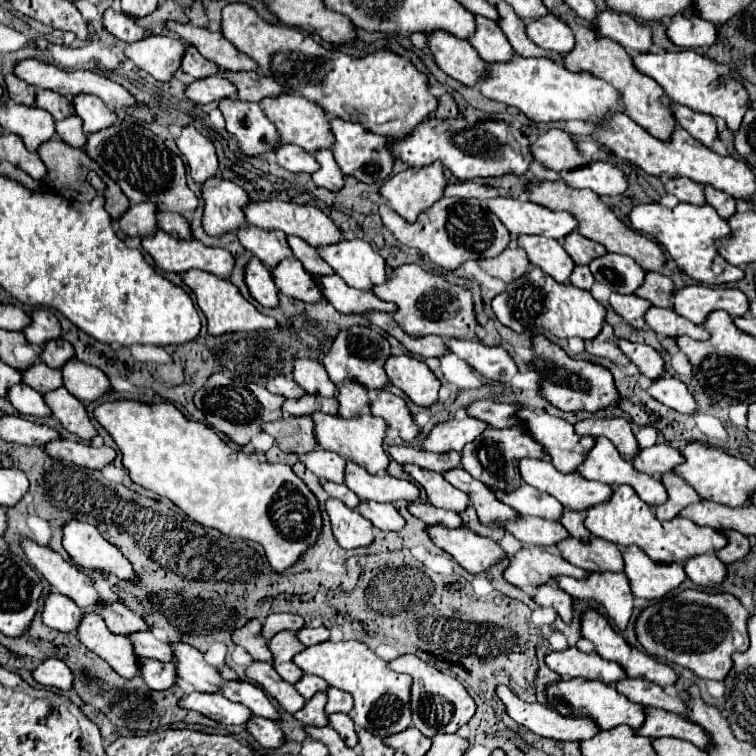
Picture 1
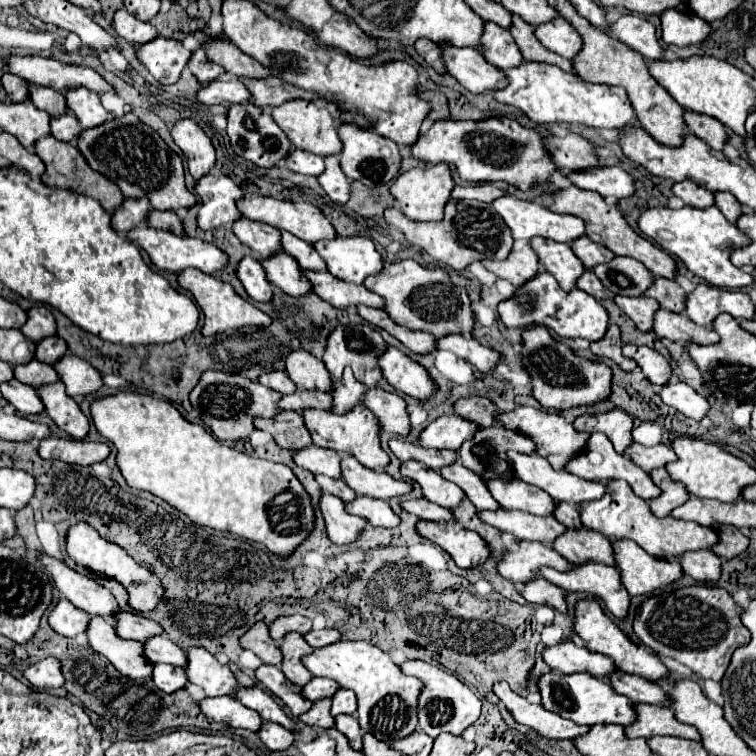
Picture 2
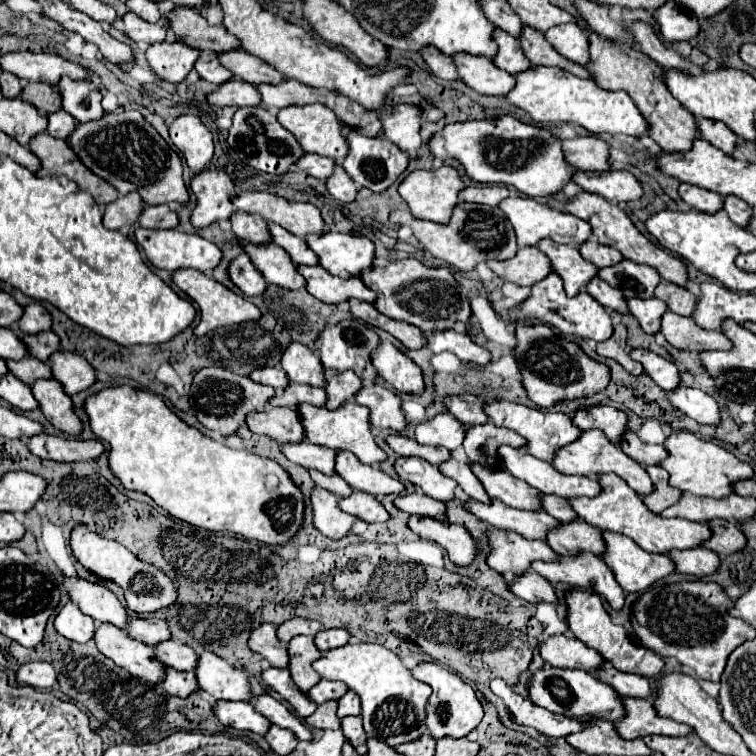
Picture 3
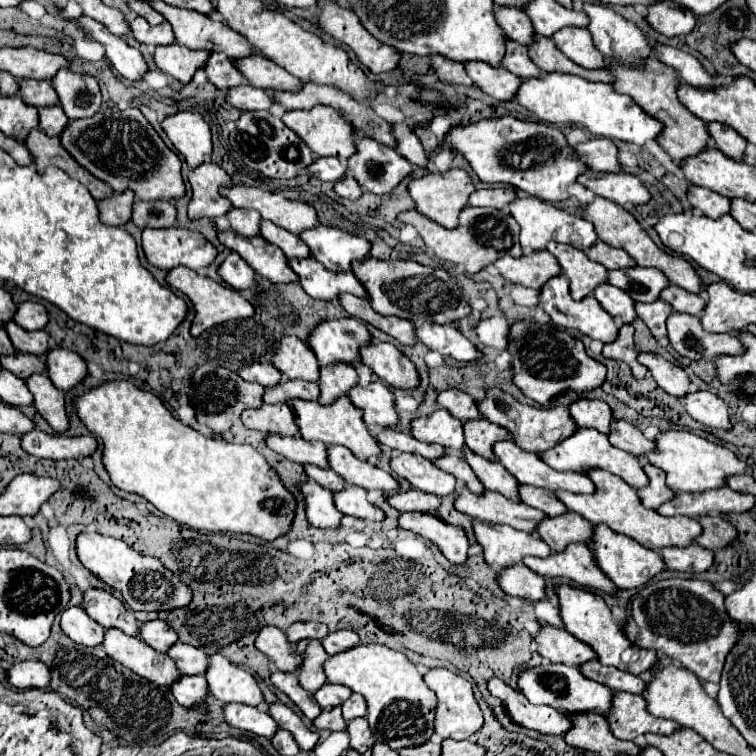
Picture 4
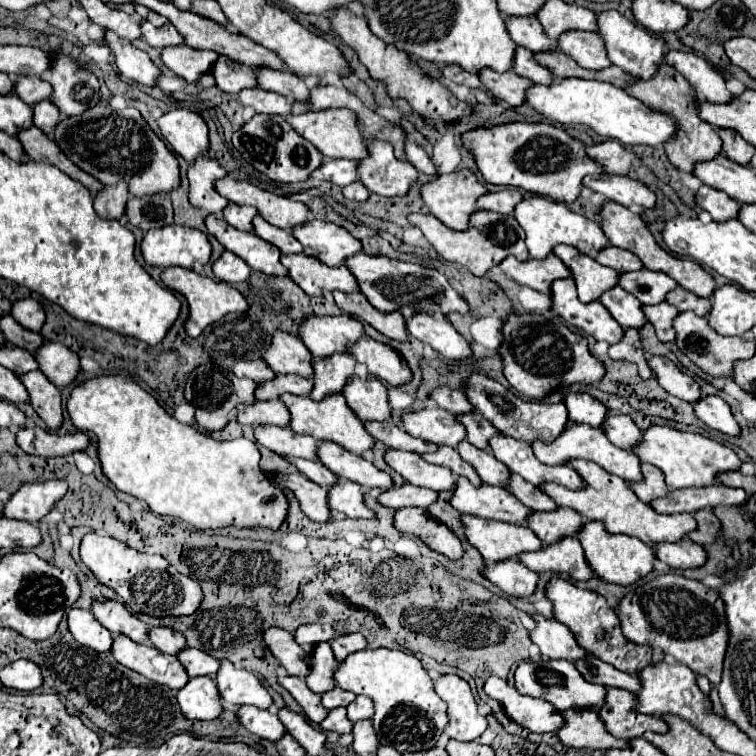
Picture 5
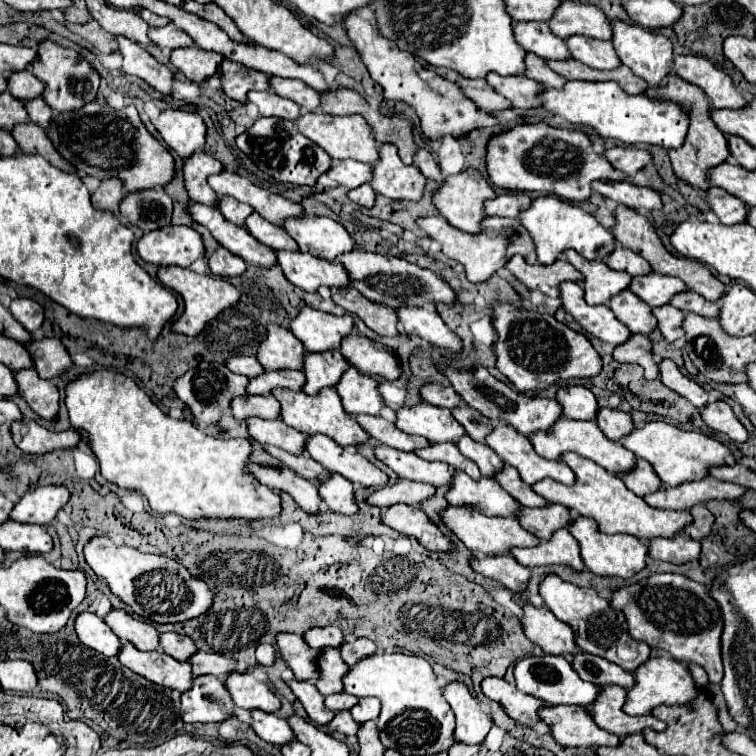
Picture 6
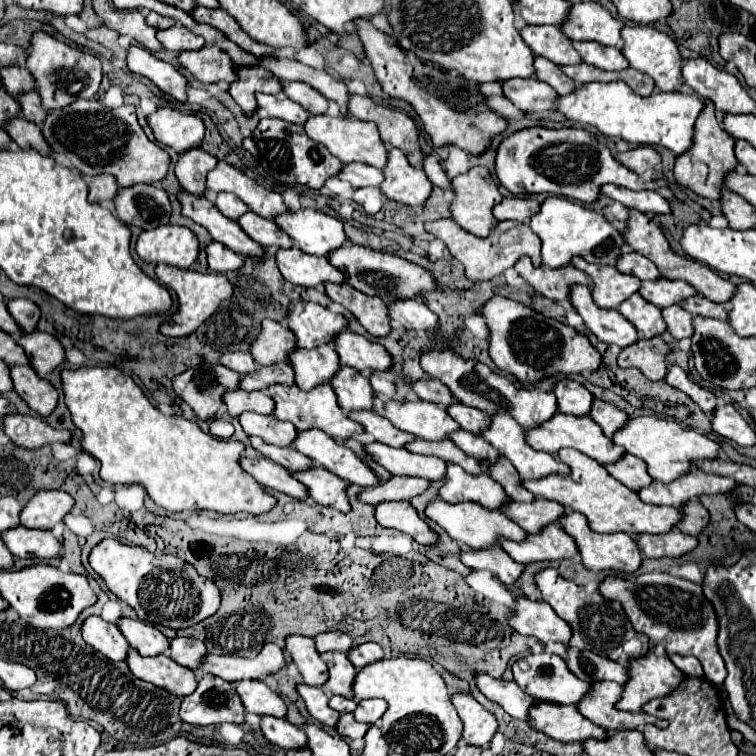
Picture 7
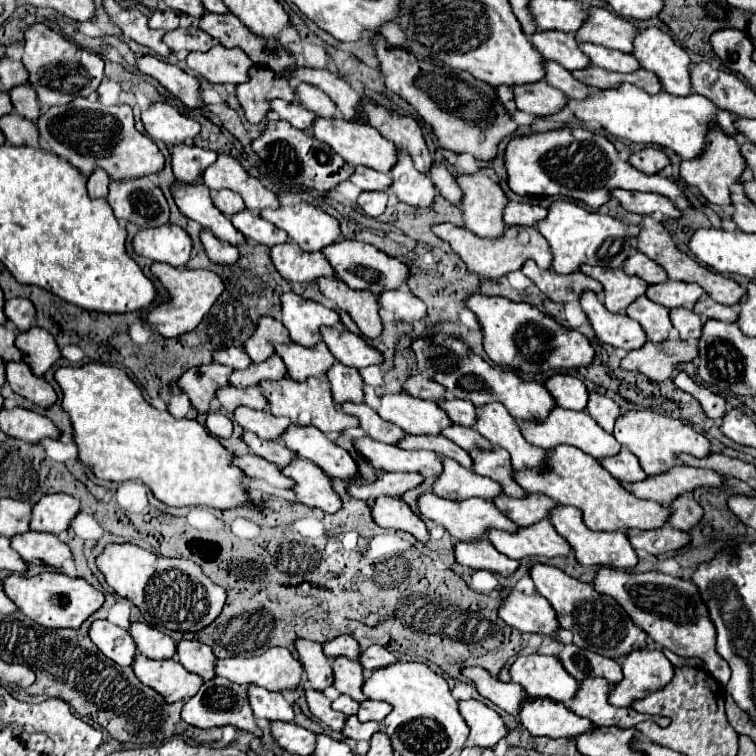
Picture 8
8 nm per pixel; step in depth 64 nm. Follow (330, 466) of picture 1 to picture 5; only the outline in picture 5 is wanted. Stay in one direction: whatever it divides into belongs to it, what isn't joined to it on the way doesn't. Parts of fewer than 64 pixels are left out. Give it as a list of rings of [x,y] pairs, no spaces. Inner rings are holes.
[[[258,426],[254,428],[254,436],[258,444],[264,448],[292,458],[306,458],[320,462],[318,458],[318,440],[302,434],[294,434],[290,428],[276,428],[276,426]]]

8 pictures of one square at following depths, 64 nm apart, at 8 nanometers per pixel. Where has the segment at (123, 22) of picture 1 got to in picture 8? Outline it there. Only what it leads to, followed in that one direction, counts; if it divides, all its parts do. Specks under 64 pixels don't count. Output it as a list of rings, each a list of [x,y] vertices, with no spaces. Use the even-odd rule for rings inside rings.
[[[190,24],[188,28],[170,30],[170,32],[164,34],[162,40],[164,40],[164,44],[172,52],[180,52],[180,50],[188,50],[188,52],[200,50],[200,52],[206,52],[212,46],[210,34],[198,30],[198,26],[194,26],[194,24]]]

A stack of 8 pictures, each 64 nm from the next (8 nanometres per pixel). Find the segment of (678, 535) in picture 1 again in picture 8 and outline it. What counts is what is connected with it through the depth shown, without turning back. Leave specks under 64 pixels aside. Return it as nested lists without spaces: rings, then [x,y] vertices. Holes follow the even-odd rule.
[[[556,446],[552,452],[548,452],[548,466],[528,472],[514,472],[514,478],[528,494],[538,492],[558,504],[582,510],[584,524],[596,532],[626,532],[632,528],[658,530],[666,526],[672,514],[664,504],[636,498],[616,478],[610,478],[610,474],[600,466],[596,458],[590,458],[590,454],[572,446]]]

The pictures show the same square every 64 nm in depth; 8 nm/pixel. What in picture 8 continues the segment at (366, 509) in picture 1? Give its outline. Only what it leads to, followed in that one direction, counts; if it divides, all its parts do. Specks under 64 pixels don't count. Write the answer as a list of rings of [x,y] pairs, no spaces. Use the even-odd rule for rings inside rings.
[[[298,458],[290,466],[282,468],[282,472],[296,482],[296,502],[310,508],[322,508],[324,512],[340,510],[342,500],[332,488],[332,478],[314,462]]]

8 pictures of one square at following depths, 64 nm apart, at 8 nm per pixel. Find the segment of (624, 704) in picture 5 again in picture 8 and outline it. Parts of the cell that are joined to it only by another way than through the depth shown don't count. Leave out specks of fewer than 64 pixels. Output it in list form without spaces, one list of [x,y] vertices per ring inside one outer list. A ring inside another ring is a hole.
[[[586,678],[580,682],[580,690],[574,696],[574,702],[568,702],[570,710],[578,716],[592,720],[596,726],[618,726],[618,728],[634,728],[644,720],[652,720],[658,726],[668,726],[671,720],[662,716],[640,714],[634,708],[614,708],[608,702],[612,684],[604,678]]]

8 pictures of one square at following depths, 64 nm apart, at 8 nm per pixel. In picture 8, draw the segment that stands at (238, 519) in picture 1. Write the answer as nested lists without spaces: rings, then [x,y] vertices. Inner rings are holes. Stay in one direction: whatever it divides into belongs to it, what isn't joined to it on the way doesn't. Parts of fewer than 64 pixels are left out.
[[[90,362],[80,368],[70,368],[70,366],[58,368],[54,376],[64,394],[62,408],[70,414],[72,420],[78,458],[90,464],[96,478],[110,482],[142,480],[152,490],[154,498],[174,508],[210,506],[218,510],[230,510],[240,506],[254,506],[244,486],[246,474],[232,464],[234,452],[224,448],[220,440],[212,436],[196,420],[178,420],[170,412],[160,412],[154,406],[150,406],[144,400],[142,390],[128,378],[124,370],[110,364]]]

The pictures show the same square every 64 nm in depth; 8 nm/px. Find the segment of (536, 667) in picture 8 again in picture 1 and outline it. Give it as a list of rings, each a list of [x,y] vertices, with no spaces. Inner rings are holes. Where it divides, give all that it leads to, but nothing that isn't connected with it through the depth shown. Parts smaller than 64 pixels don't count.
[[[590,680],[552,682],[548,686],[548,702],[556,712],[562,712],[564,716],[568,716],[570,710],[576,710],[576,708],[586,710],[586,714],[590,718],[594,718],[594,722],[598,722],[598,726],[602,730],[610,730],[610,728],[616,728],[620,724],[628,724],[630,728],[636,730],[646,720],[644,706],[630,702],[624,694],[618,694],[618,690],[612,684],[604,684],[604,682],[590,682]]]

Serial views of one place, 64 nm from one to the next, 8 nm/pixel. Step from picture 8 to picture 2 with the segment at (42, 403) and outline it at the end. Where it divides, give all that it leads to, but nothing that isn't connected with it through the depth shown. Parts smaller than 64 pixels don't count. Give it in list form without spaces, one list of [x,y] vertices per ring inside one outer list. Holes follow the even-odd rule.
[[[58,382],[54,386],[42,386],[38,390],[38,396],[42,398],[48,416],[64,432],[68,432],[72,438],[78,438],[78,440],[84,440],[88,436],[90,422],[82,414],[80,406],[74,402],[74,398],[66,394],[66,388],[62,386],[62,382]]]

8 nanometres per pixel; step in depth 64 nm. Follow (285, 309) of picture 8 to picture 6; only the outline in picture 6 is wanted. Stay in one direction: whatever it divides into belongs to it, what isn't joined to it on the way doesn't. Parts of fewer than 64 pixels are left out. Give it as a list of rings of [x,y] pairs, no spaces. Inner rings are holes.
[[[306,306],[292,322],[290,330],[304,344],[306,352],[328,352],[340,348],[342,340],[354,332],[354,322],[350,314],[332,316]]]

